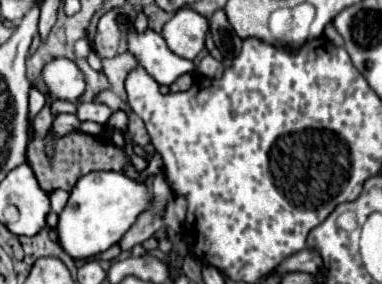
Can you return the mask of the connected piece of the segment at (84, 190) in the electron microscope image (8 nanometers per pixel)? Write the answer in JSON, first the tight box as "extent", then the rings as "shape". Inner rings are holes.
{"extent":[58,172,154,258],"shape":[[[90,172],[78,180],[70,192],[66,208],[60,212],[58,220],[58,238],[60,246],[72,258],[90,258],[110,246],[128,232],[136,218],[154,206],[154,196],[146,184],[128,178],[122,172]]]}

